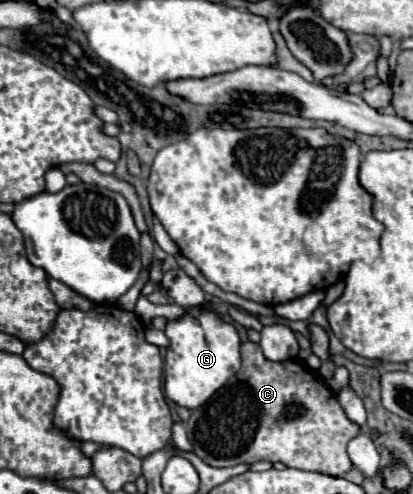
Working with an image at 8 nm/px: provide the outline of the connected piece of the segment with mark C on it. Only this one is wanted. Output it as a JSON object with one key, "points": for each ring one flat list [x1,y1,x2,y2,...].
{"points":[[244,342,240,352,242,368,204,406,192,410,192,416,186,422,186,432,194,454,214,468,268,460,272,464,280,462,288,468,326,472,332,476,342,476,348,472,352,468,352,462,346,454,346,444,360,430,350,422,344,408,336,400,336,394,328,390,322,380,312,376,300,362,270,362,254,342]]}

